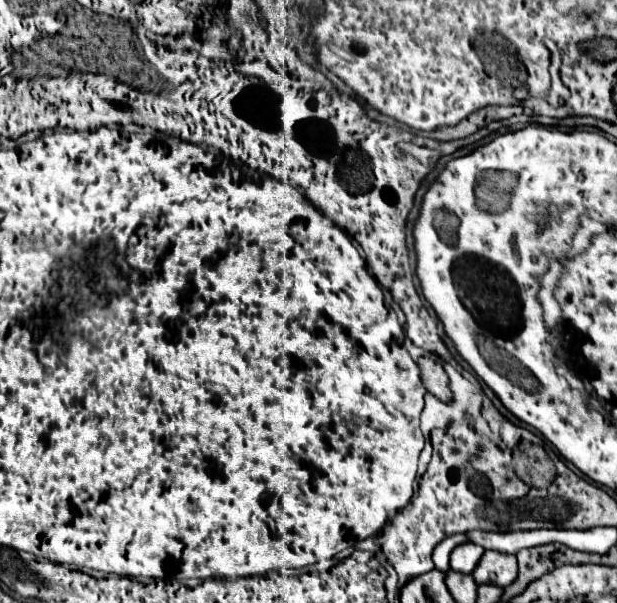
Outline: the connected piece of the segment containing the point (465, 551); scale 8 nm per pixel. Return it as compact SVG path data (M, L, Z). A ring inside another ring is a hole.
M463 543L463 545L455 547L451 553L451 569L469 575L469 573L473 573L481 555L483 555L483 547L475 545L475 543Z

